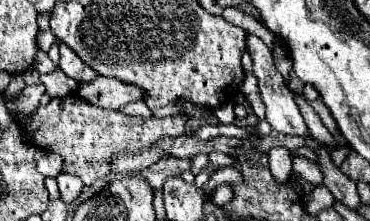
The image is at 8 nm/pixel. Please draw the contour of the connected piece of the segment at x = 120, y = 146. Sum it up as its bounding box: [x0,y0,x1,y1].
[22,94,188,184]

